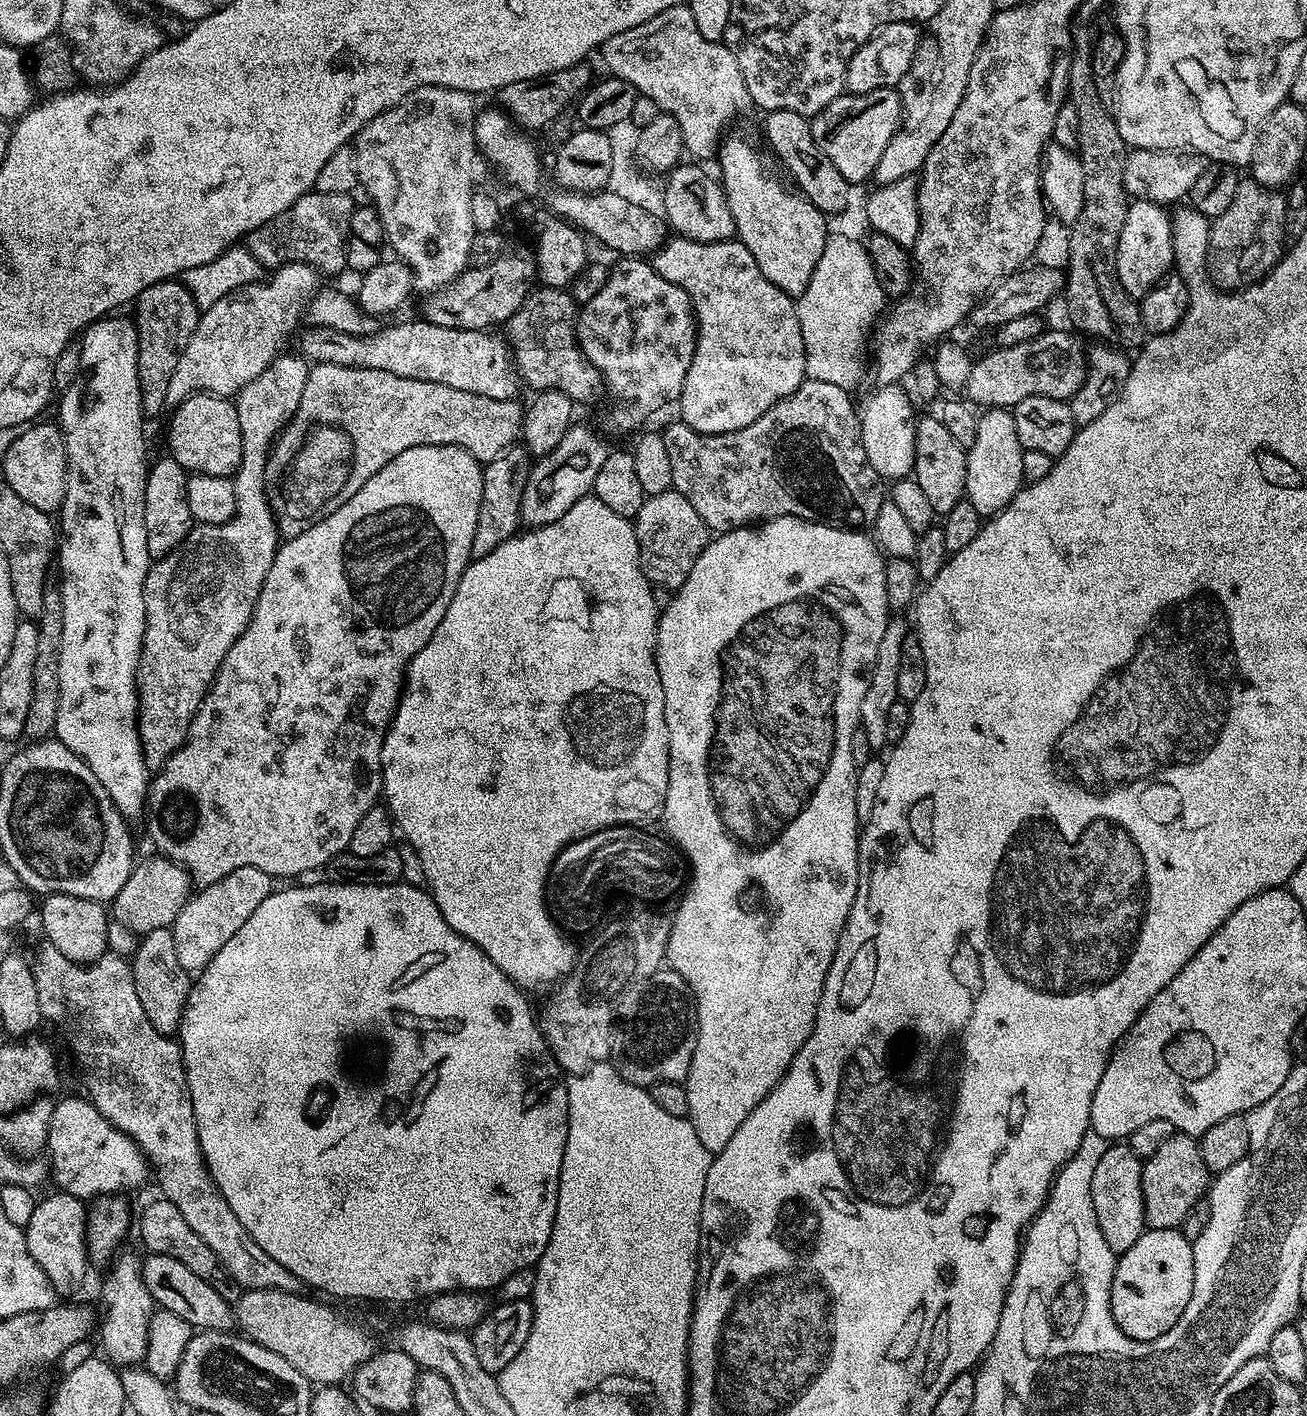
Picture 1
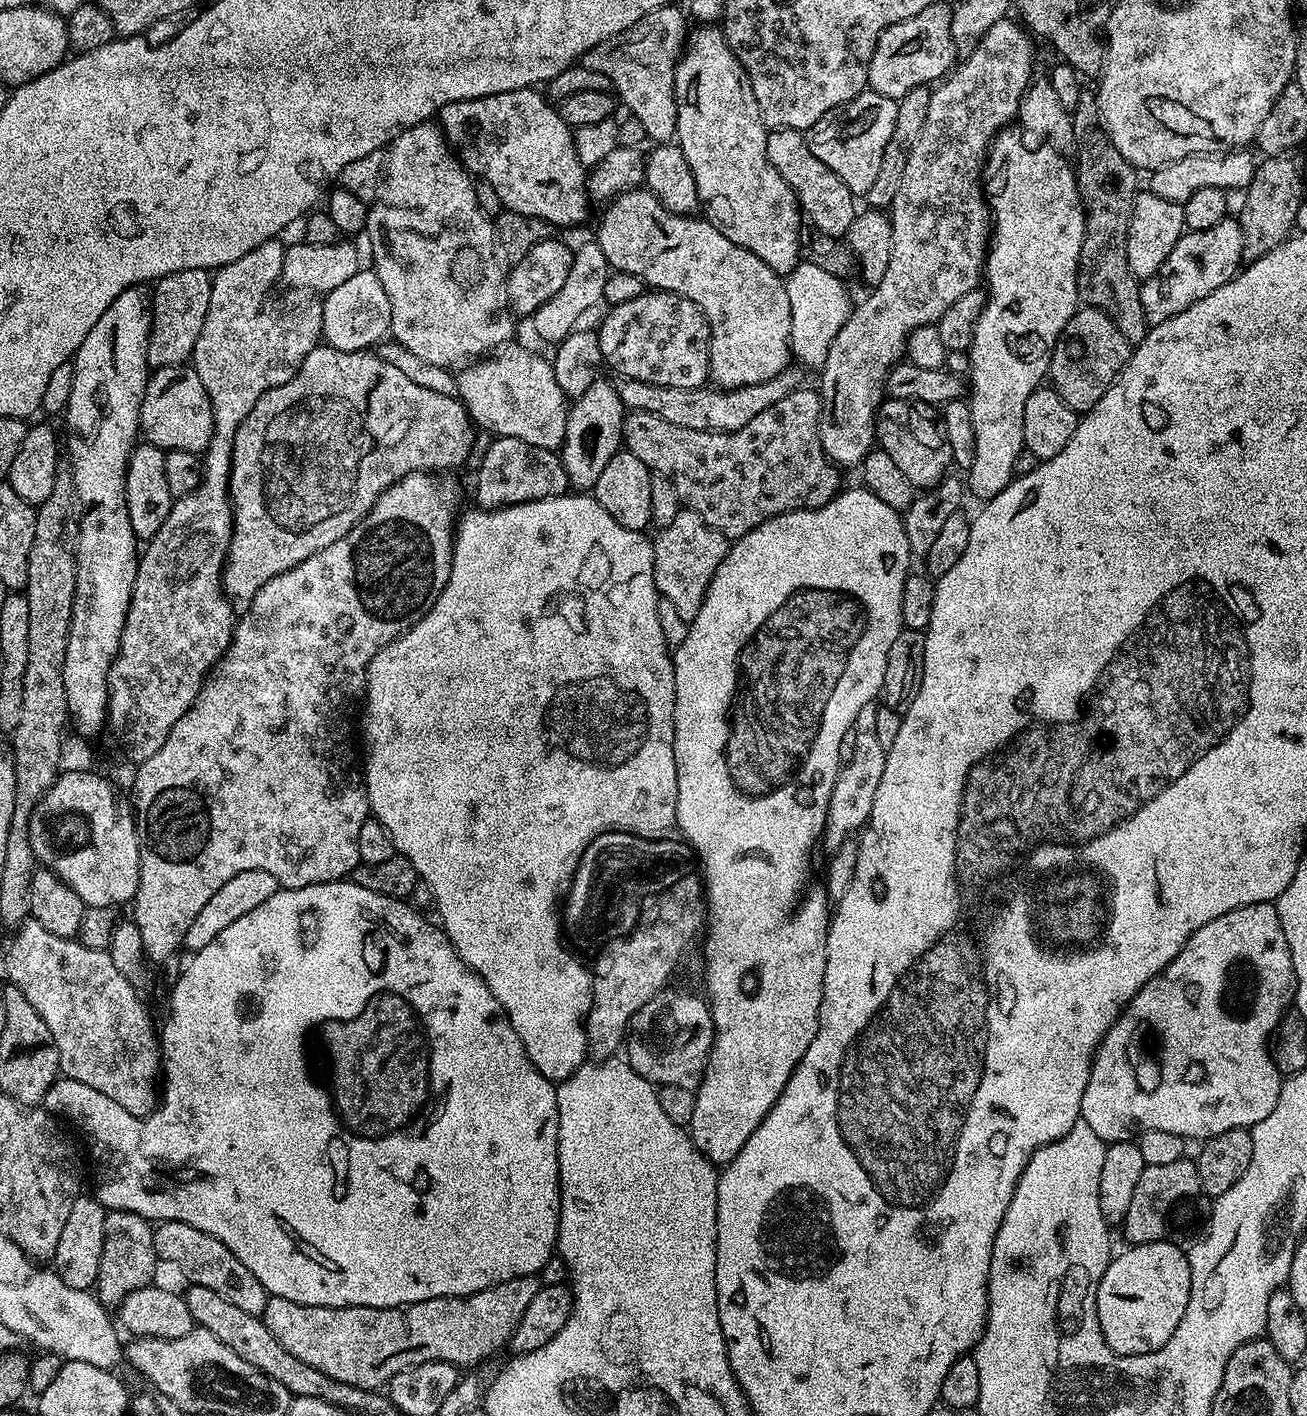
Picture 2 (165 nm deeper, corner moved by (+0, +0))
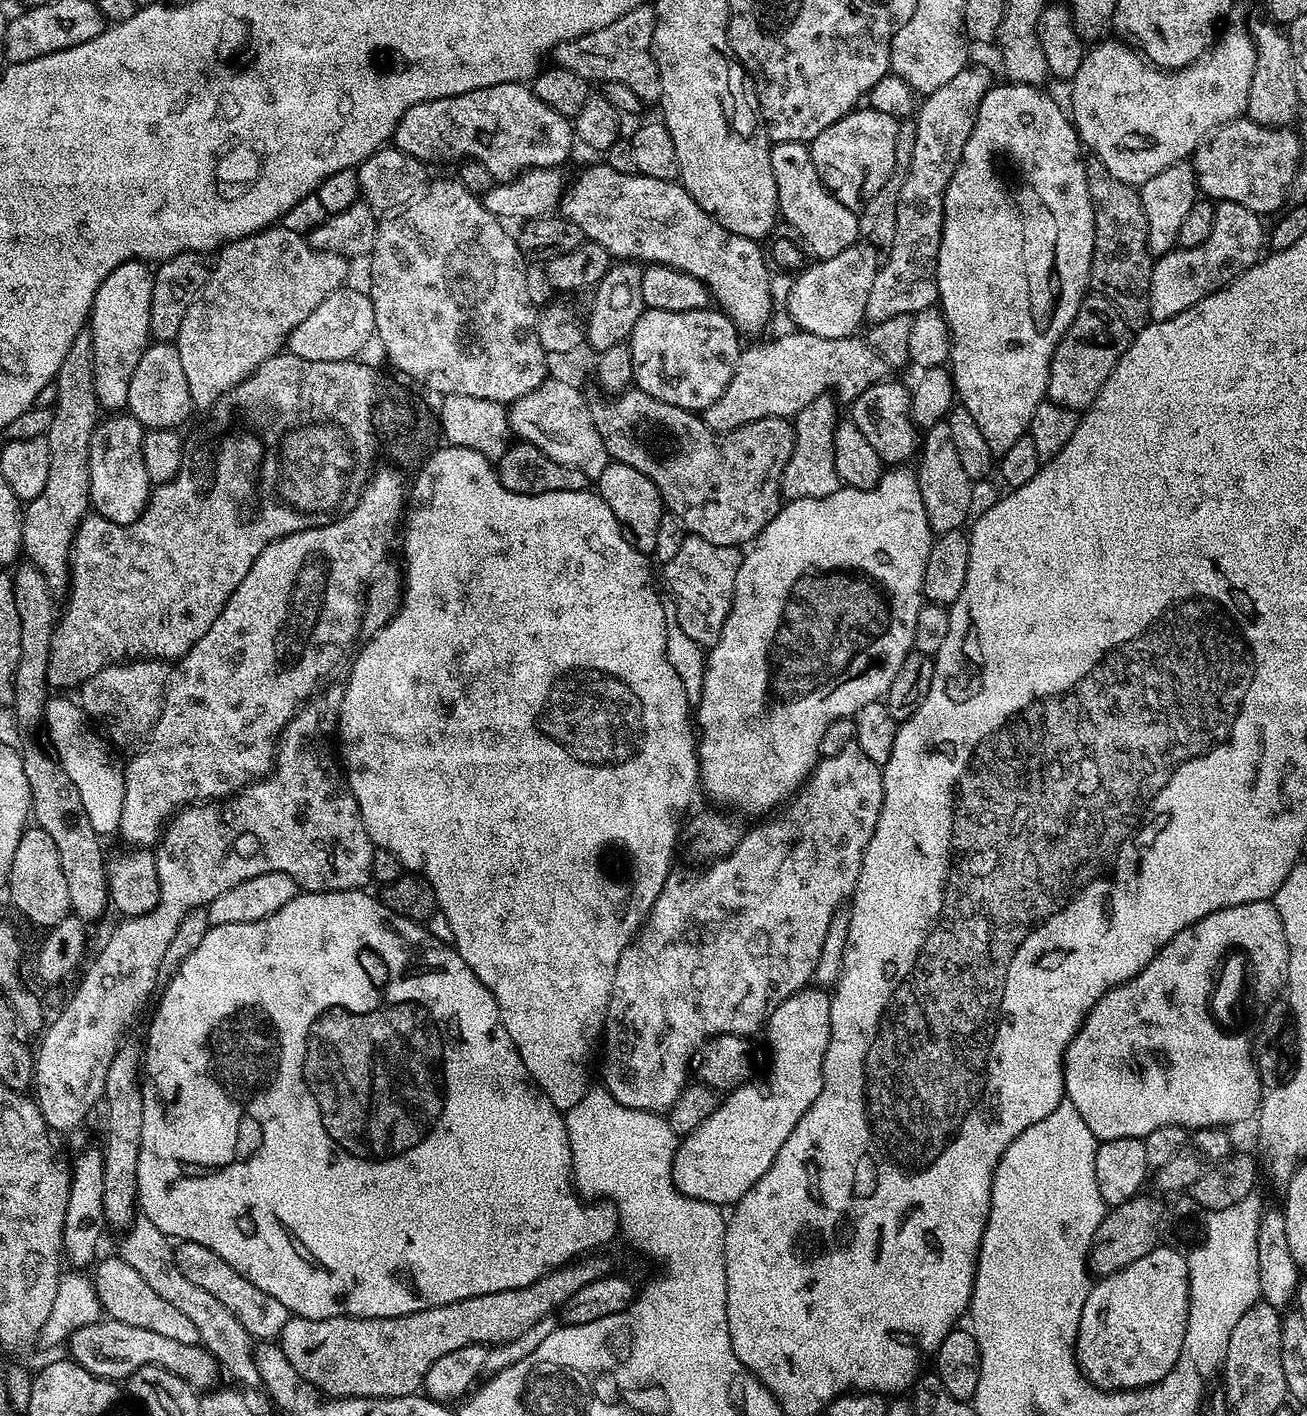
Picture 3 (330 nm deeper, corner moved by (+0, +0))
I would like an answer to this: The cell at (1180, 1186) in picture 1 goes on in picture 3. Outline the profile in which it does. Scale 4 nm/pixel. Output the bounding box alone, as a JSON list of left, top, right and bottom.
[1090,1194,1166,1277]

